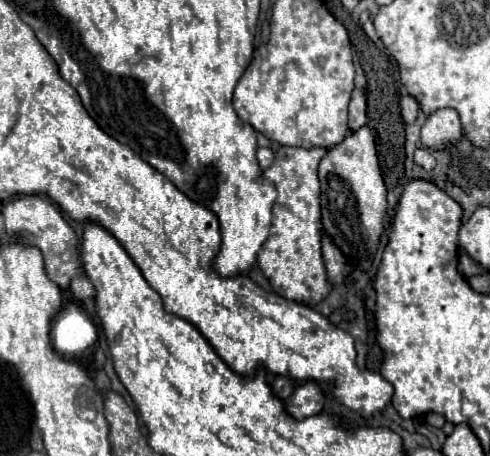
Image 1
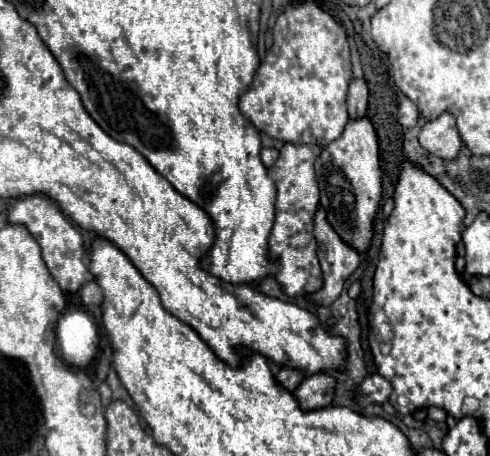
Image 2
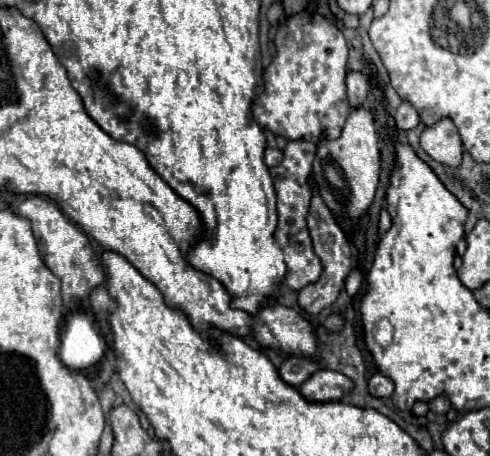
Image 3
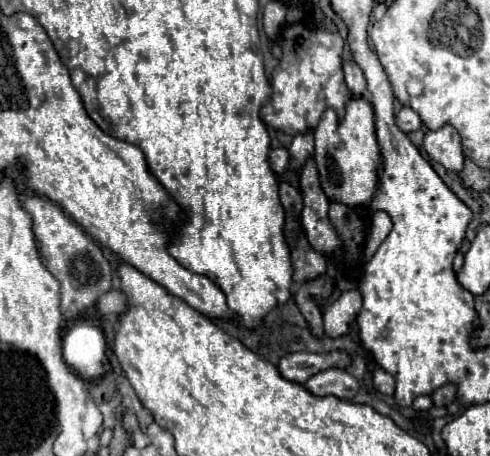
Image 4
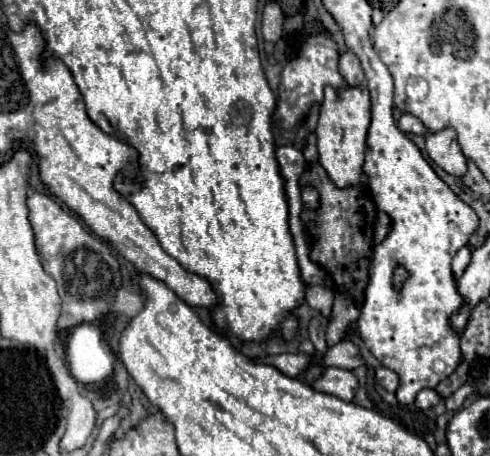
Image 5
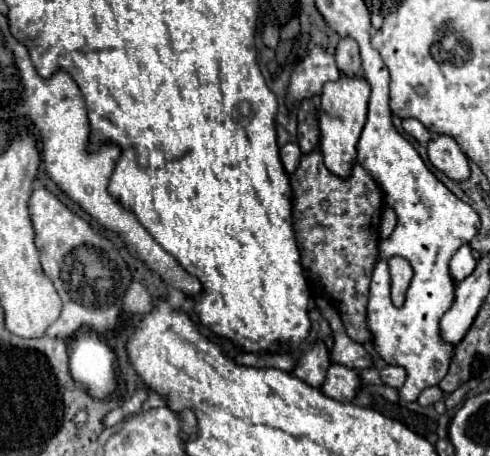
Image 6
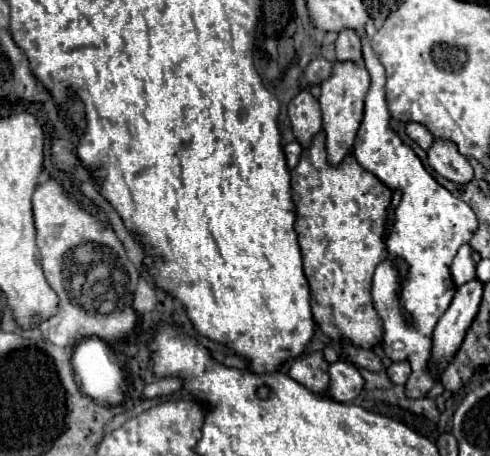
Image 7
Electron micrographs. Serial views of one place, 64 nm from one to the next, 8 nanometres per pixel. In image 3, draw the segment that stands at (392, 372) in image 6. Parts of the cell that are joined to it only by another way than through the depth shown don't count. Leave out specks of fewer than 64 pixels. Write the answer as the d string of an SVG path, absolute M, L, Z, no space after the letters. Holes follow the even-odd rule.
M376 372L370 380L368 380L368 392L376 398L388 398L394 392L394 384L390 378L386 378L384 374Z

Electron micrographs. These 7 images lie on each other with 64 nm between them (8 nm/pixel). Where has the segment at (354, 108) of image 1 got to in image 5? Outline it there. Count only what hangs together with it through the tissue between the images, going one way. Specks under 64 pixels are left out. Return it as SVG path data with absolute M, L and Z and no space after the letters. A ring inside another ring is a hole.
M346 50L340 56L340 74L346 78L346 82L350 86L364 86L366 84L366 78L364 78L364 72L362 72L362 66L360 66L360 60L350 50Z

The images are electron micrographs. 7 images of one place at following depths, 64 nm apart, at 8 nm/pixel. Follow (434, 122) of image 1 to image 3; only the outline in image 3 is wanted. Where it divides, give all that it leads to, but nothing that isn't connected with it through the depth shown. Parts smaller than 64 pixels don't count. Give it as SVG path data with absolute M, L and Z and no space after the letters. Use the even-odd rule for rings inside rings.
M450 118L426 126L420 136L420 146L442 164L460 164L462 160L462 140Z

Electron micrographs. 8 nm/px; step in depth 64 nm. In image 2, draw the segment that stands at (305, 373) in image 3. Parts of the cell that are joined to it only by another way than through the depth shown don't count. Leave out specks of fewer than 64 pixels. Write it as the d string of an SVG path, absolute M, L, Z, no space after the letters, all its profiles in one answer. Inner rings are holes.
M282 368L280 372L278 372L278 376L276 376L276 382L284 388L284 390L288 390L288 392L294 392L296 390L296 386L302 382L302 372L300 370L296 370L296 368Z

